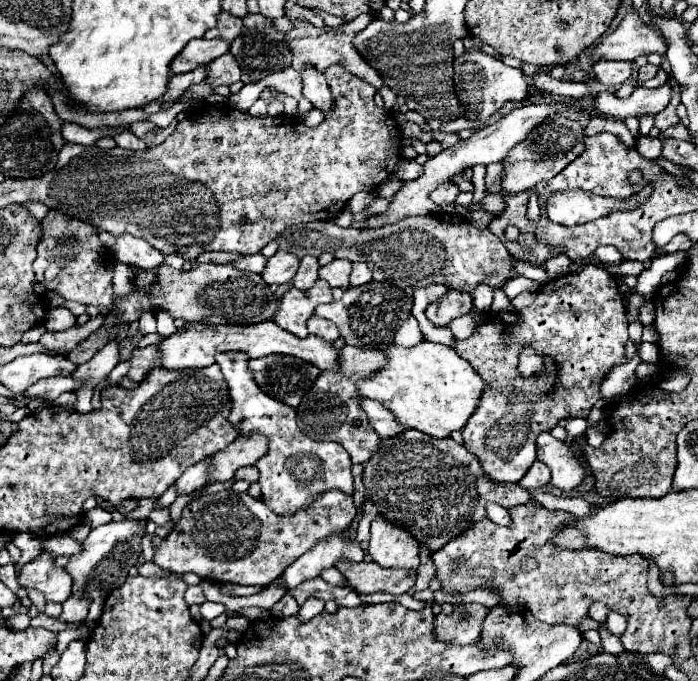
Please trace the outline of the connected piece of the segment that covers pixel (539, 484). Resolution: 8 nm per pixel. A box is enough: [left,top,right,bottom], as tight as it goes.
[518,460,550,490]

